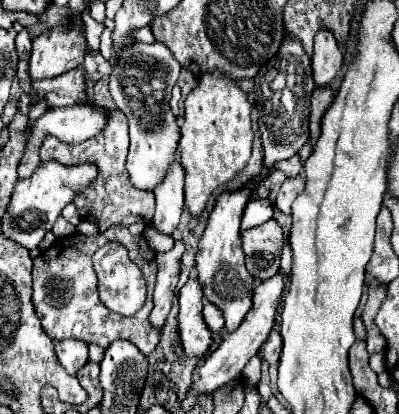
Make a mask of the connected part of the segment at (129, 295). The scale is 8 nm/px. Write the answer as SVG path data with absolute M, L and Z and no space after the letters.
M107 242L101 246L93 256L93 268L97 274L97 292L99 300L111 310L121 316L131 316L145 304L145 280L141 276L141 270L129 260L127 250L123 244Z

